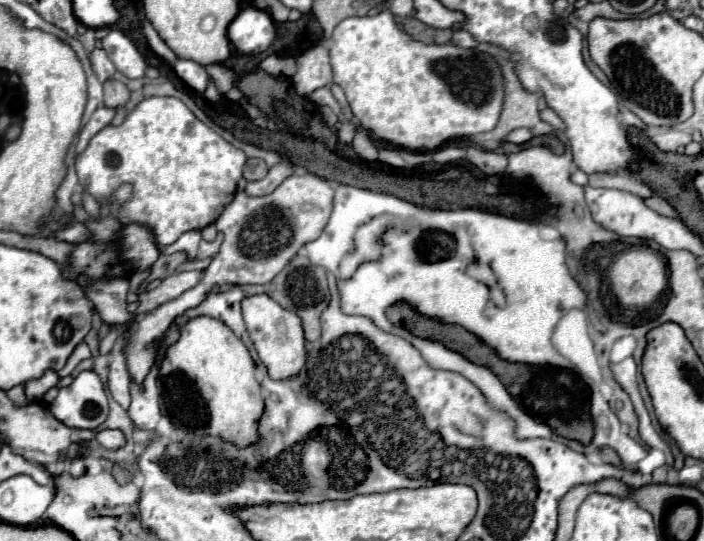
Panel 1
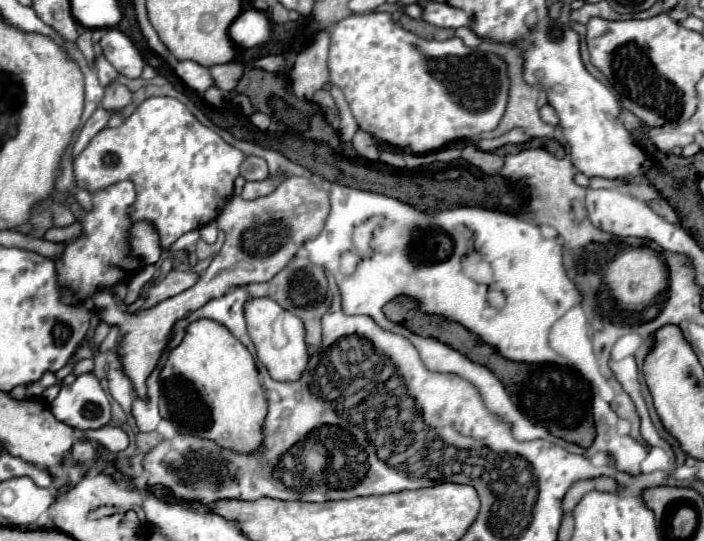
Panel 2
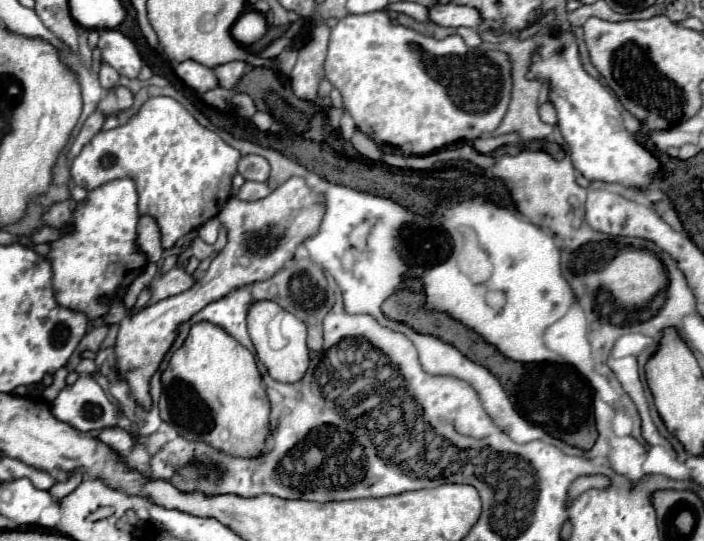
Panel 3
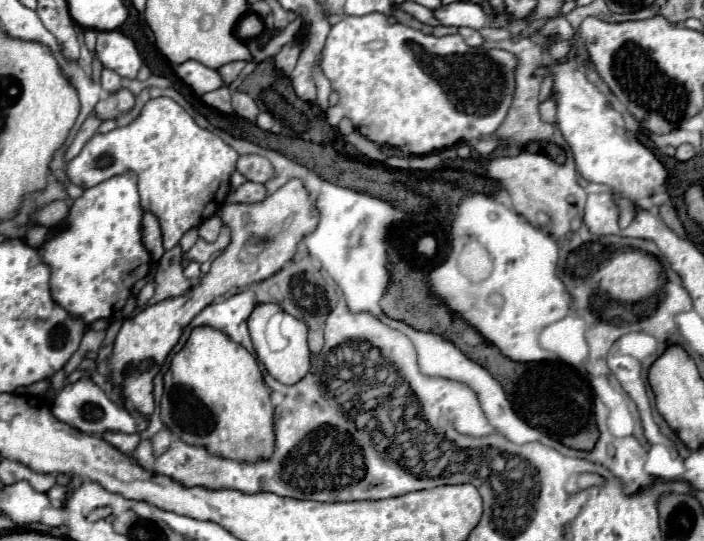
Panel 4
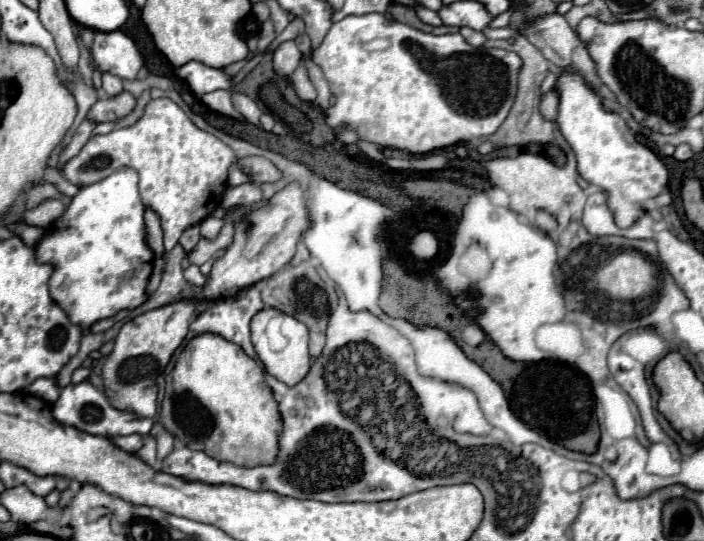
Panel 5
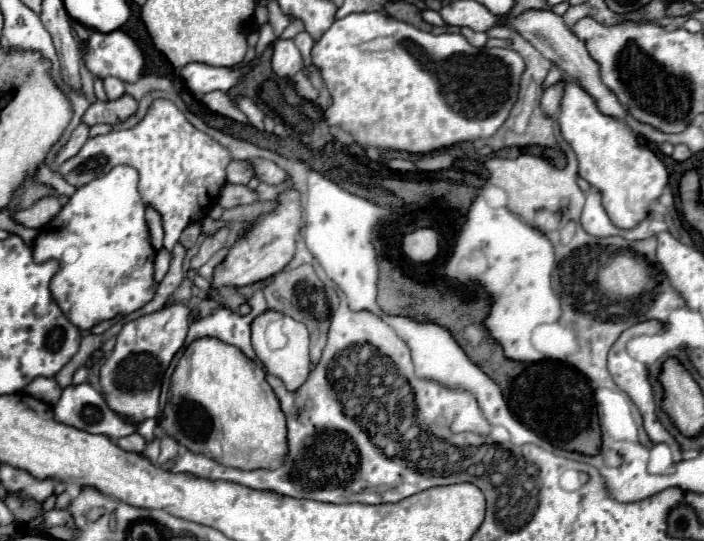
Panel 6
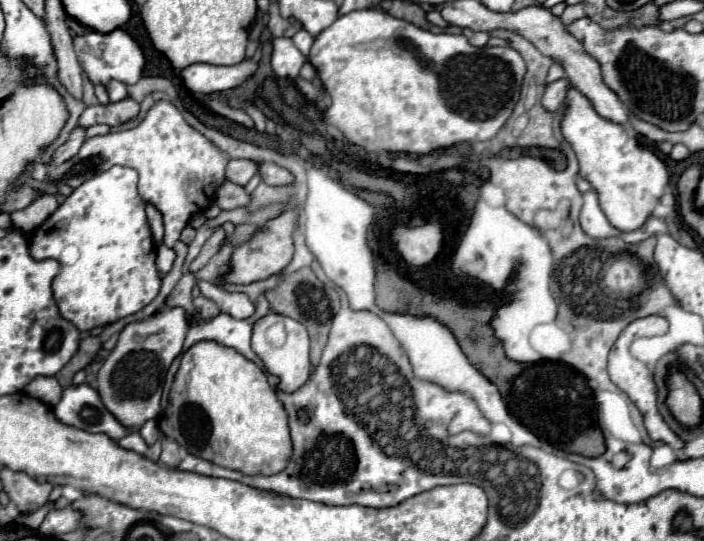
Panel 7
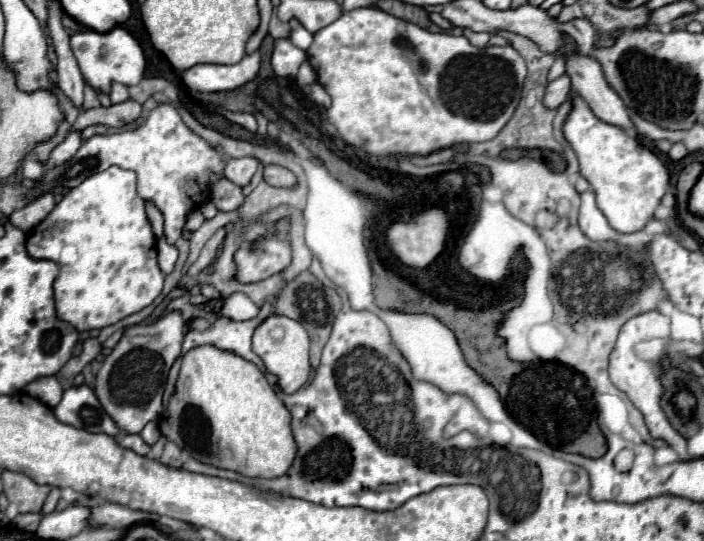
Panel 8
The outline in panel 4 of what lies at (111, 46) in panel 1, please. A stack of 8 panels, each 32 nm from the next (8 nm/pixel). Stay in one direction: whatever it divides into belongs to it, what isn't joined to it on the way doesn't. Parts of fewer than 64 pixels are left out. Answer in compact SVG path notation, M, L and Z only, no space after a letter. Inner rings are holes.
M120 30L98 32L94 54L100 60L102 68L110 68L122 78L136 78L142 66L142 58L134 42Z

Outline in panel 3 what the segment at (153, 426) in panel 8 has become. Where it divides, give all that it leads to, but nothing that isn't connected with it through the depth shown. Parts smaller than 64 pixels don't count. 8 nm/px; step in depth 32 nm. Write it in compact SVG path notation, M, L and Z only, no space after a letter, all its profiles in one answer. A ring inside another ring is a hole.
M80 376L72 386L66 386L58 396L56 400L52 402L52 414L74 426L76 430L82 430L82 432L92 432L92 430L104 430L104 428L120 428L120 430L126 430L126 432L132 432L134 426L132 426L132 420L118 408L114 406L108 396L104 394L104 390L98 386L98 382L92 378L92 376Z

